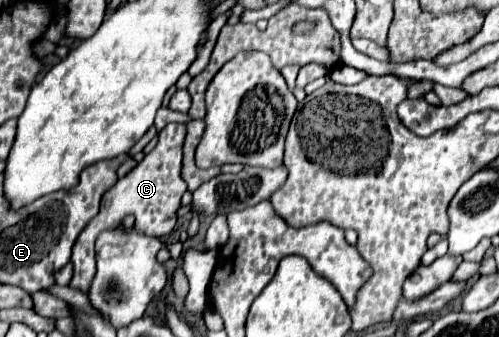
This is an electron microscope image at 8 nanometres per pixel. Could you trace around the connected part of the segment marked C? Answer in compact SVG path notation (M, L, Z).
M168 123L158 133L158 145L122 179L116 181L114 187L110 187L100 205L100 213L86 225L86 229L80 233L80 237L74 243L72 249L72 265L74 275L70 281L70 287L80 289L82 293L88 293L90 281L96 273L96 249L94 243L98 239L98 233L108 229L118 229L122 219L126 215L136 215L134 231L142 235L154 235L164 237L168 235L176 225L176 213L180 209L180 199L184 195L186 181L182 179L182 143L184 143L186 127L182 123Z

